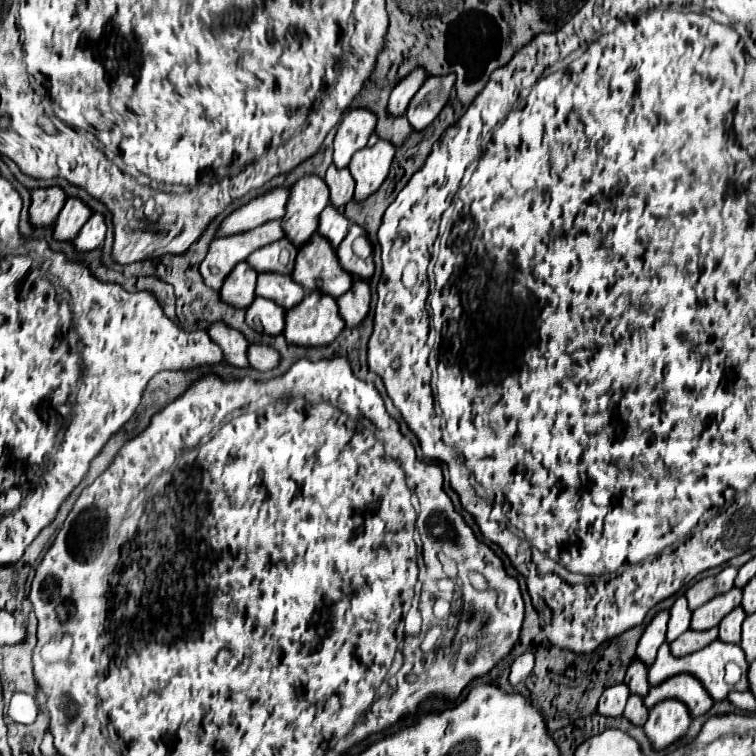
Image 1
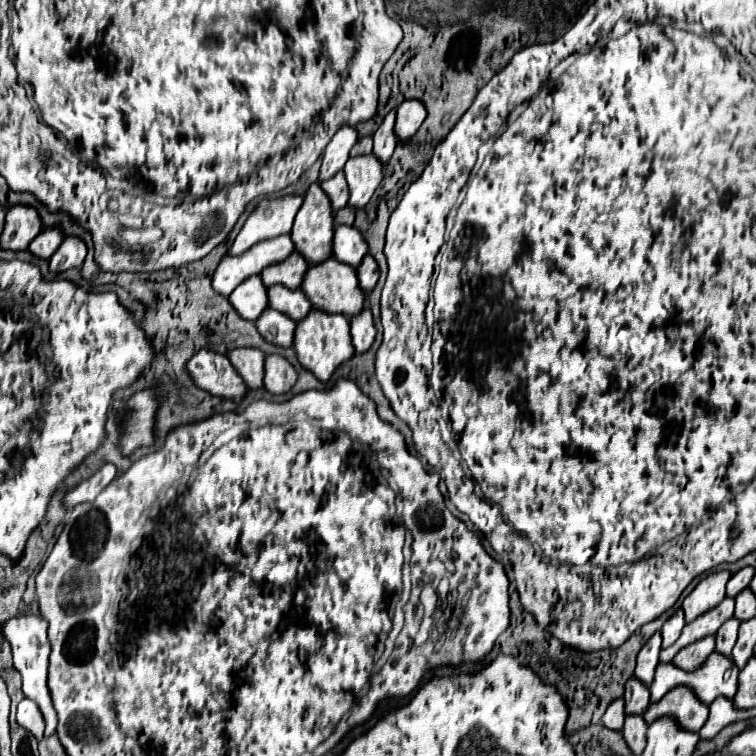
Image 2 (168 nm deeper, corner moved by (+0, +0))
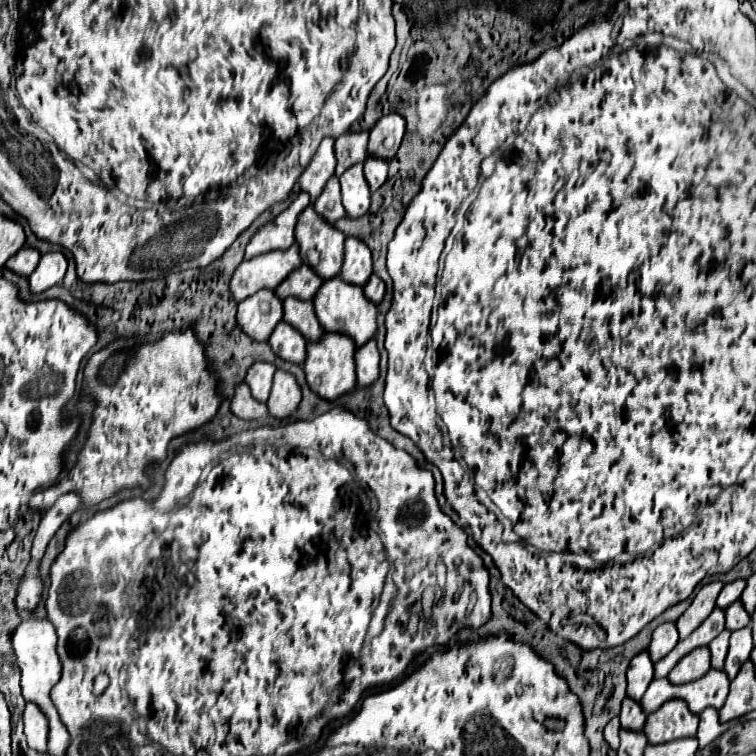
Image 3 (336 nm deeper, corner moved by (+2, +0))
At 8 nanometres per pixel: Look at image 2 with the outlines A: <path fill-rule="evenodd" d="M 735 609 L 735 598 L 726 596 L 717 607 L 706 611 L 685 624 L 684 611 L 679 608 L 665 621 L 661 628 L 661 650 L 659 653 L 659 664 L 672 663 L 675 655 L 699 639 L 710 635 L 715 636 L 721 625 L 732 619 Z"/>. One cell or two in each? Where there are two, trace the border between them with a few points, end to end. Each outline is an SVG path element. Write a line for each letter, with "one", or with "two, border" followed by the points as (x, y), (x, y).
A: two, border (685, 624), (674, 642), (661, 649)

